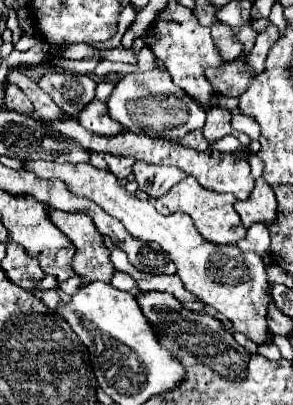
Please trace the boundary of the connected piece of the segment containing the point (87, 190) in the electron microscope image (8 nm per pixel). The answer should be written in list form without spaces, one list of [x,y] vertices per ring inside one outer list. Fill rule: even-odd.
[[[25,160],[23,168],[29,172],[35,172],[35,176],[39,178],[61,180],[69,192],[81,198],[93,200],[107,214],[121,220],[121,224],[125,226],[125,230],[131,232],[131,236],[159,244],[165,252],[169,252],[171,260],[177,266],[177,276],[181,278],[183,286],[189,292],[193,292],[201,302],[205,302],[207,306],[213,306],[219,314],[229,318],[233,322],[235,332],[243,332],[257,344],[265,342],[265,336],[267,336],[265,312],[269,304],[271,284],[267,282],[261,256],[253,252],[241,252],[237,246],[211,244],[197,232],[191,216],[185,216],[183,212],[173,212],[167,216],[159,214],[149,200],[139,200],[135,194],[127,192],[111,172],[97,170],[91,164],[69,164],[69,162],[59,164],[59,162],[45,162],[45,160]]]

